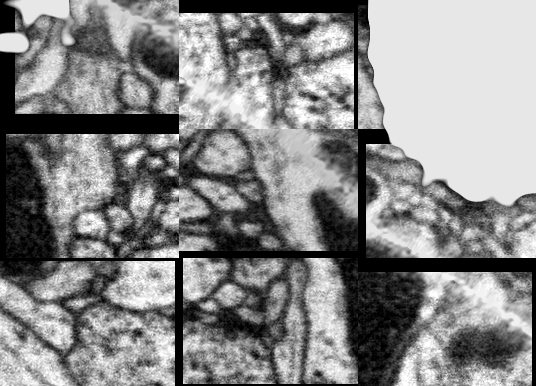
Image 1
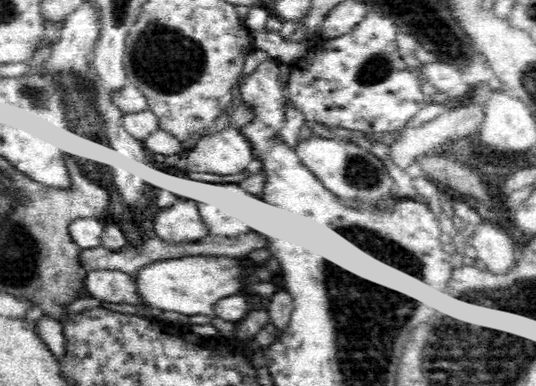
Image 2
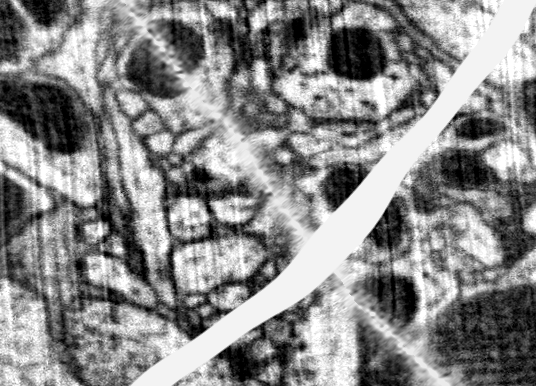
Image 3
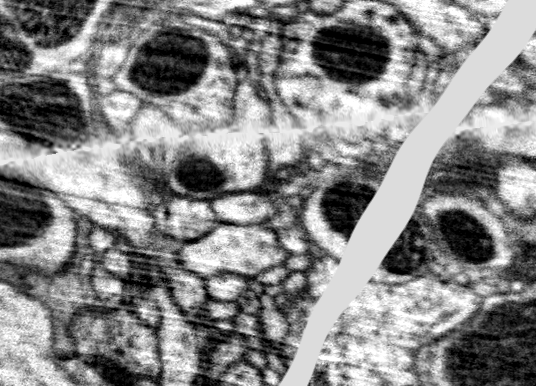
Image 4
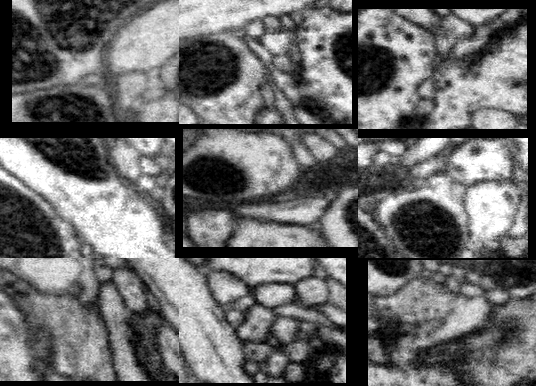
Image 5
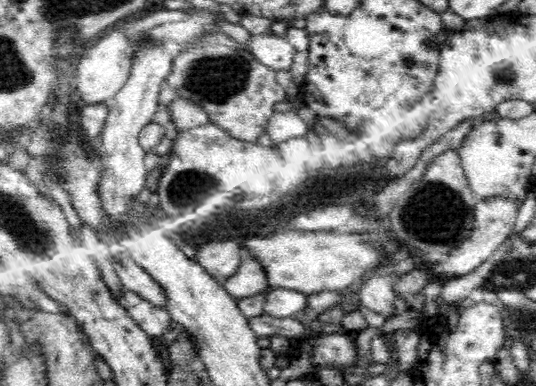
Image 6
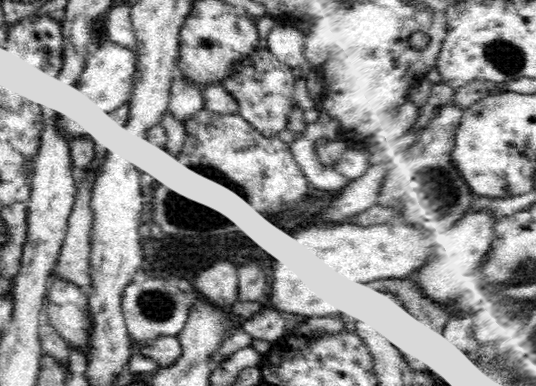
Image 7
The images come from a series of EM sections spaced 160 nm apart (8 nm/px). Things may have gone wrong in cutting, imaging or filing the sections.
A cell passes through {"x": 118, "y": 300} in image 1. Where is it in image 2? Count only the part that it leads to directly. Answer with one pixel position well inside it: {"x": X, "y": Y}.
{"x": 190, "y": 287}

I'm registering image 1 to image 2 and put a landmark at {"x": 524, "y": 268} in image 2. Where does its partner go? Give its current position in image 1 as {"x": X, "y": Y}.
{"x": 512, "y": 287}

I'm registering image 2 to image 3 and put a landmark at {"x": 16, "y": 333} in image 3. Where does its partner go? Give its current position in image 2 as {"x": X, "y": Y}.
{"x": 19, "y": 351}

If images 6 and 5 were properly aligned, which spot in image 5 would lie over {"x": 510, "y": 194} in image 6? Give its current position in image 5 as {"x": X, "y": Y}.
{"x": 497, "y": 205}

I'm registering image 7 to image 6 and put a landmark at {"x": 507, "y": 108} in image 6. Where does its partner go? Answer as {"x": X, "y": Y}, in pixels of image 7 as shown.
{"x": 509, "y": 86}

